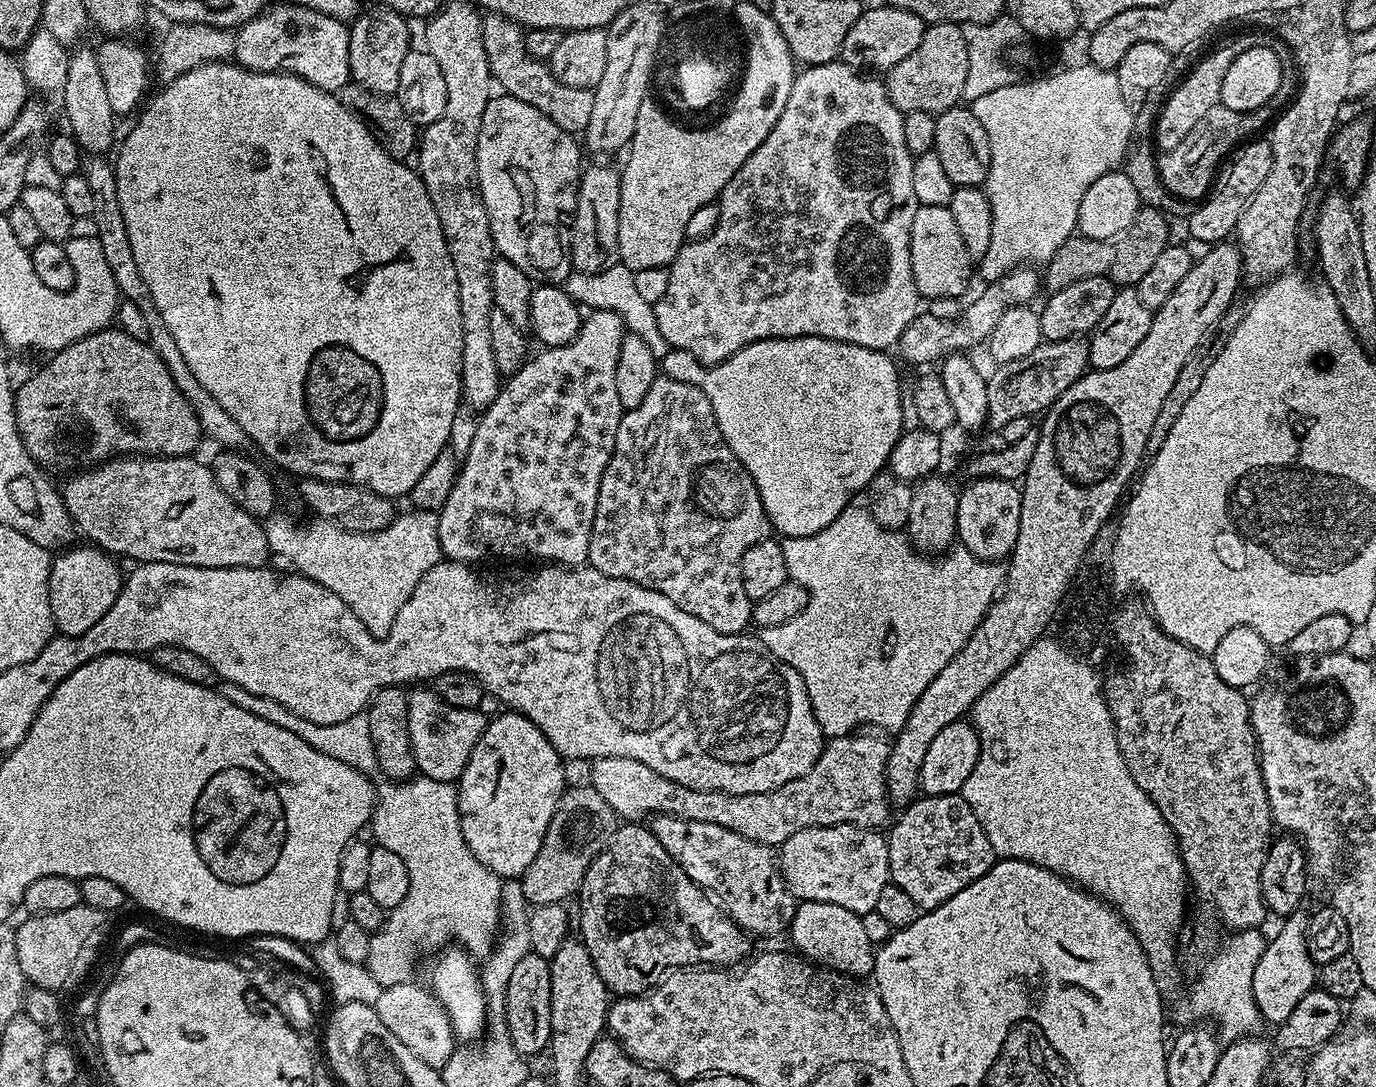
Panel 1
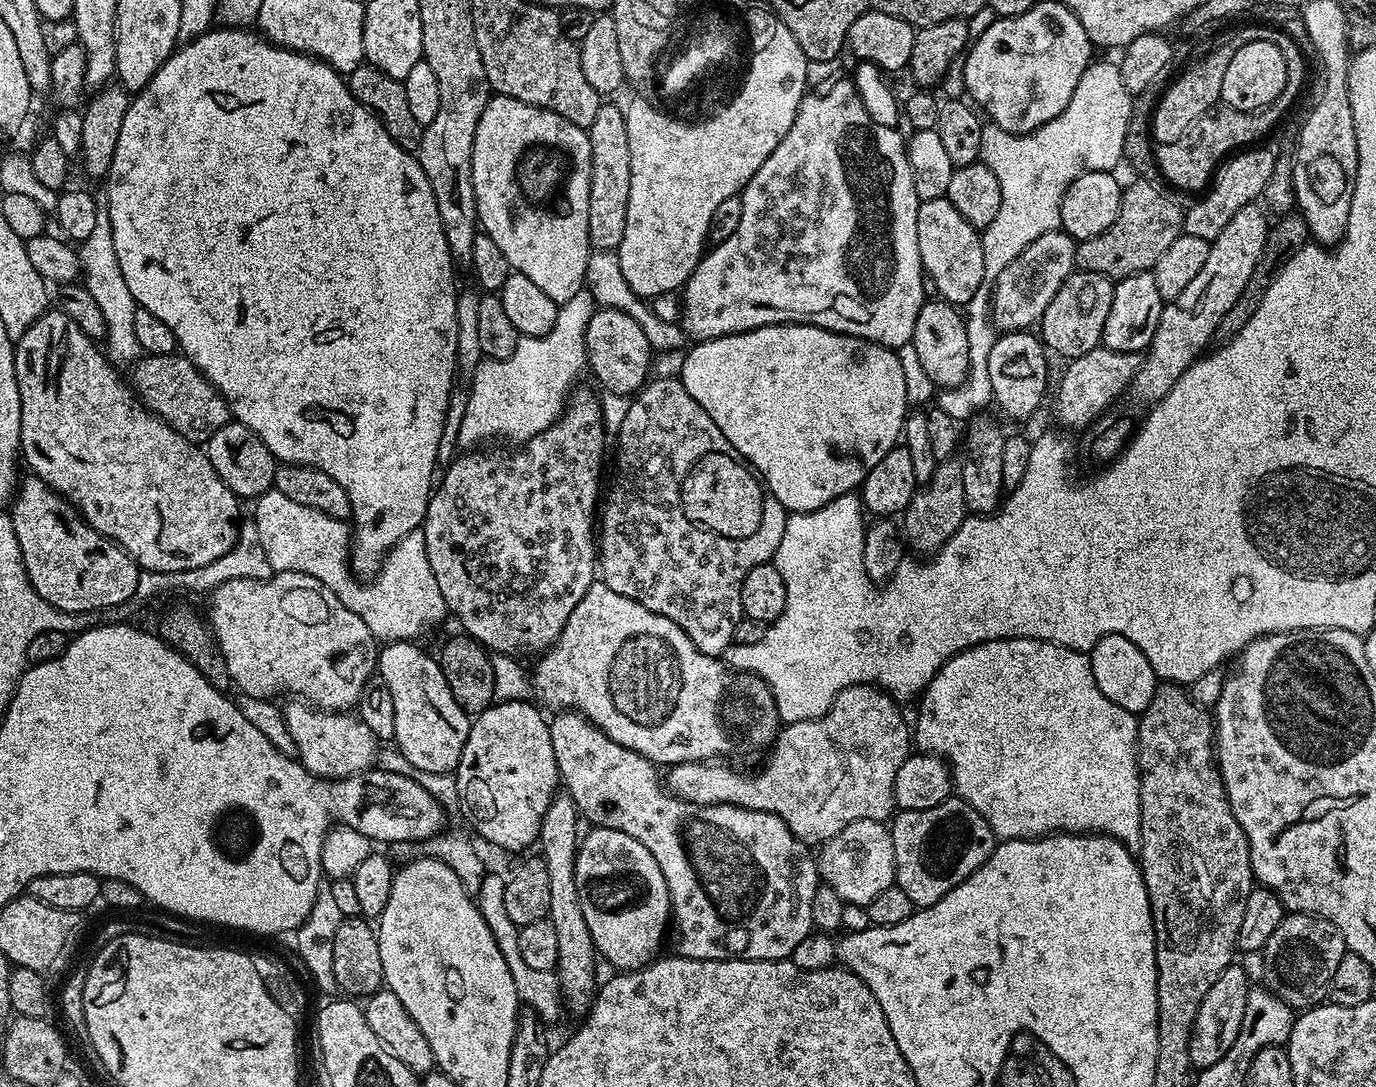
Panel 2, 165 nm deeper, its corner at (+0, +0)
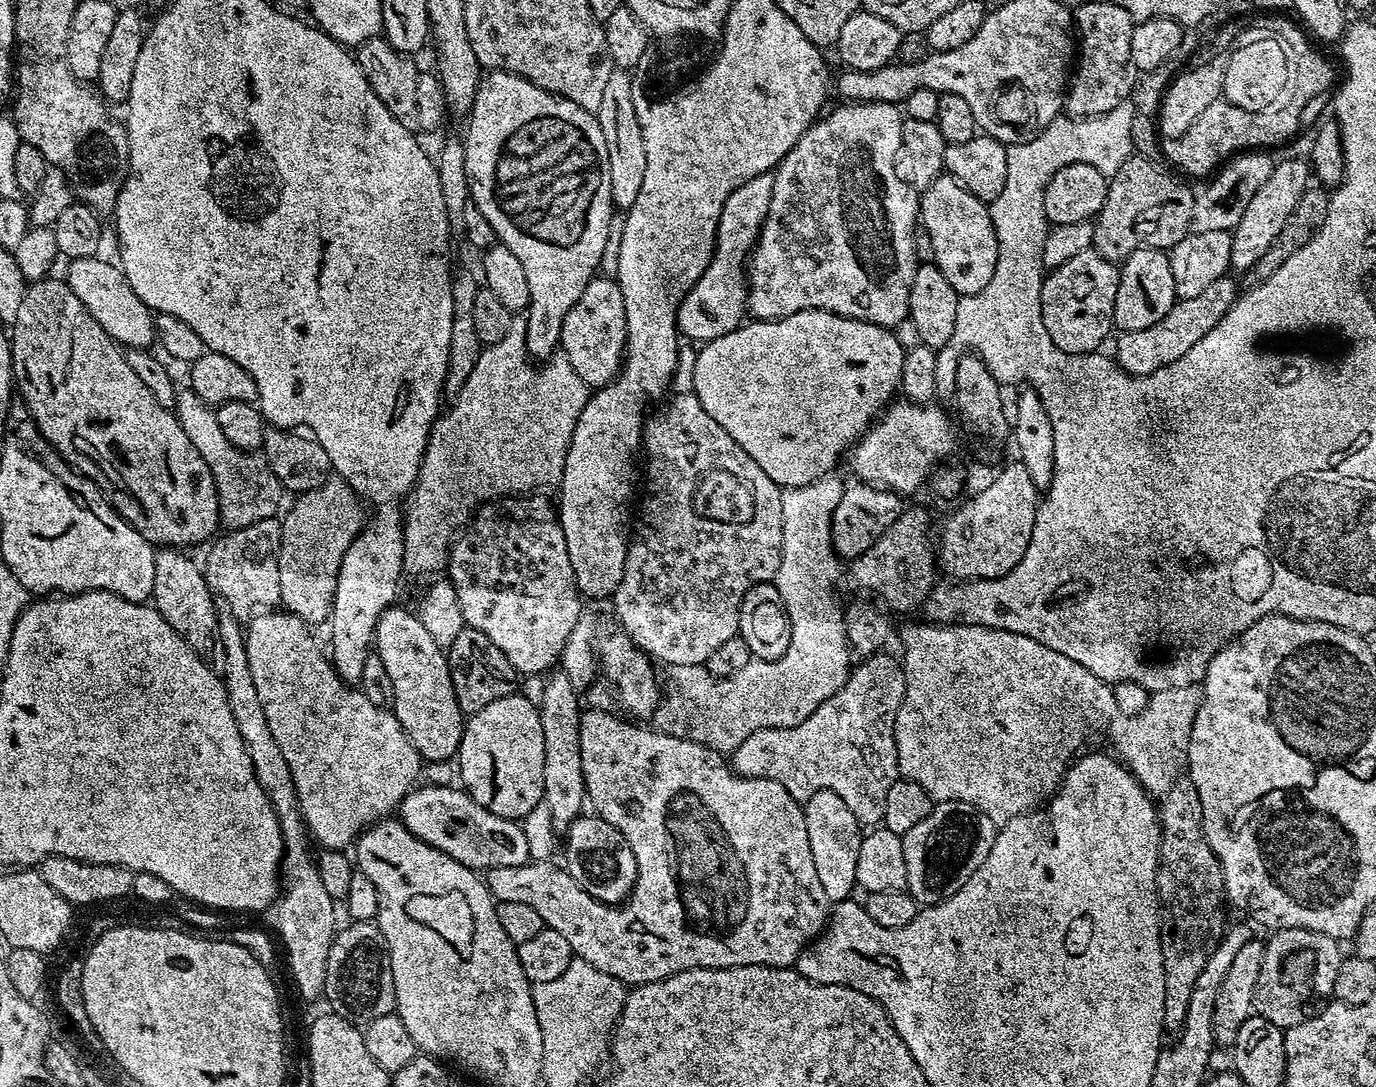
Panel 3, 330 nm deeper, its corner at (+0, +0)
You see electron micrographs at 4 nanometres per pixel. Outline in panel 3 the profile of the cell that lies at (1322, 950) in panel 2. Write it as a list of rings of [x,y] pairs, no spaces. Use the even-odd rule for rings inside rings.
[[[1278,928],[1271,933],[1272,937],[1267,937],[1264,940],[1264,953],[1262,954],[1262,970],[1258,970],[1258,986],[1254,990],[1254,1002],[1252,1003],[1255,1015],[1266,1018],[1270,1022],[1274,1022],[1274,1026],[1283,1028],[1285,1030],[1298,1026],[1309,1015],[1311,1006],[1315,1000],[1323,1001],[1325,998],[1332,996],[1334,990],[1334,977],[1338,974],[1338,966],[1342,959],[1342,951],[1340,952],[1341,945],[1334,938],[1330,938],[1326,934],[1318,934],[1314,930],[1306,930],[1305,928]]]

